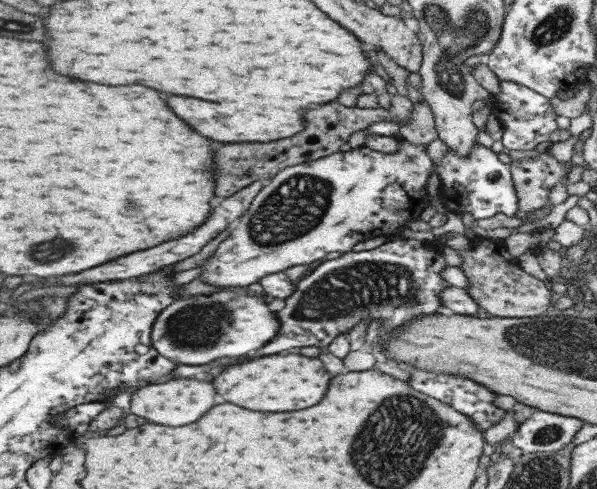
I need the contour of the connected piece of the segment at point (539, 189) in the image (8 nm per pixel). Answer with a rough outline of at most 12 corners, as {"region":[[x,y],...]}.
{"region":[[549,148],[534,159],[511,160],[518,199],[513,218],[550,210],[547,195],[569,173]]}

